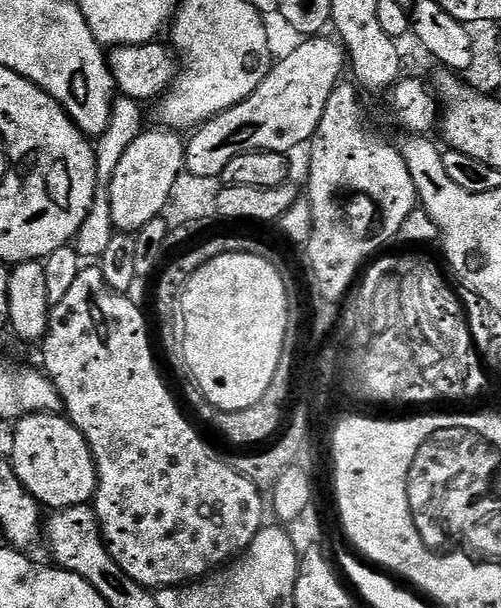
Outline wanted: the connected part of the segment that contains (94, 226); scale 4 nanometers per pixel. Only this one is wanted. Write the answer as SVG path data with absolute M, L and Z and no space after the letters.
M118 96L113 103L111 119L107 123L107 131L102 137L96 138L97 183L101 188L98 188L95 199L91 203L91 211L87 211L87 219L83 219L83 227L79 227L75 238L77 254L83 259L89 259L89 257L93 257L93 259L101 258L103 251L107 251L107 246L111 244L115 230L111 219L109 191L105 187L111 183L111 175L115 175L115 167L119 167L119 159L123 159L123 151L127 151L127 147L131 147L133 140L143 132L141 109L142 106L135 99Z

